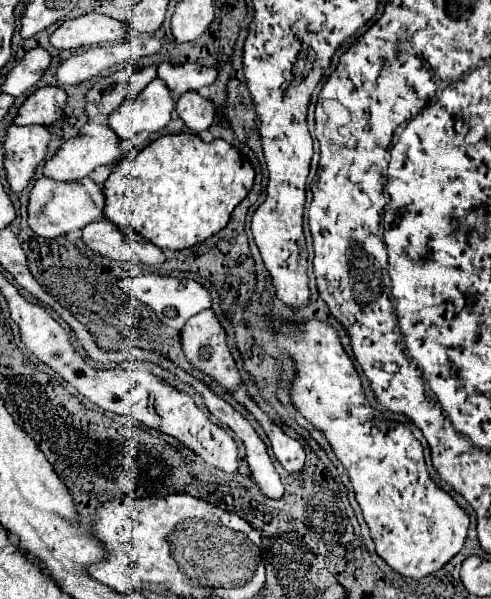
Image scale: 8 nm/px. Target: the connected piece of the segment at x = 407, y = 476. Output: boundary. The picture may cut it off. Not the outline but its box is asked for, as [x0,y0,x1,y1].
[274,319,470,579]

